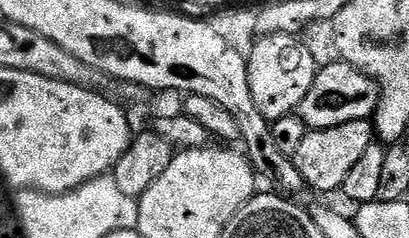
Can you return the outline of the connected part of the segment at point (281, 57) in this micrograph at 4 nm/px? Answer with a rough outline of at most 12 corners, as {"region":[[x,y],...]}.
{"region":[[269,35],[248,51],[262,117],[290,114],[308,93],[305,48]]}

